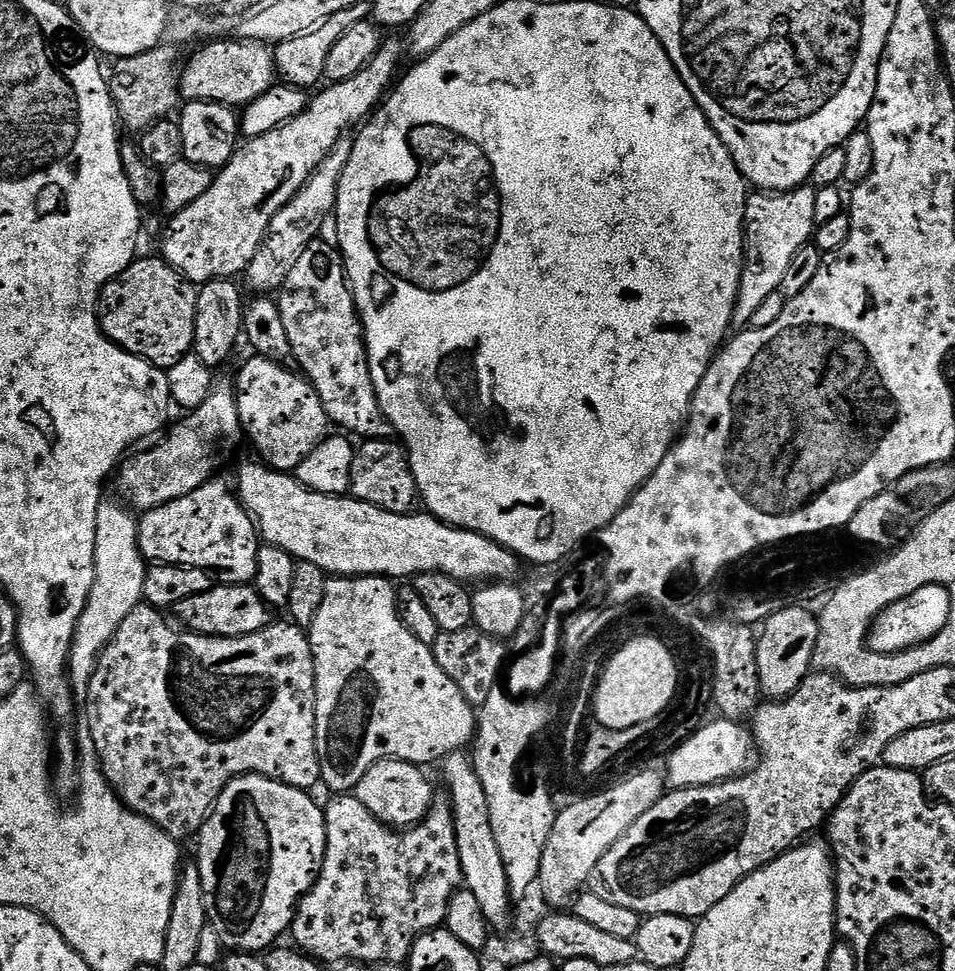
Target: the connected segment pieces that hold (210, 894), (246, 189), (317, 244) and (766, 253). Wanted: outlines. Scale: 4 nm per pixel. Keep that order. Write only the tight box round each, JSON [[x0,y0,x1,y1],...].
[[194,772,328,954],[162,39,405,286],[278,238,393,441],[732,186,816,330]]

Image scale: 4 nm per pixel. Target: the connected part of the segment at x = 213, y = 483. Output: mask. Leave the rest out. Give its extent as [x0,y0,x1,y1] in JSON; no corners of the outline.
[139,478,262,584]

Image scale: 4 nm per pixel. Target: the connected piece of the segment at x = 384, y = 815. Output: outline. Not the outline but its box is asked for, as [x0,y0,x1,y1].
[354,760,434,828]

